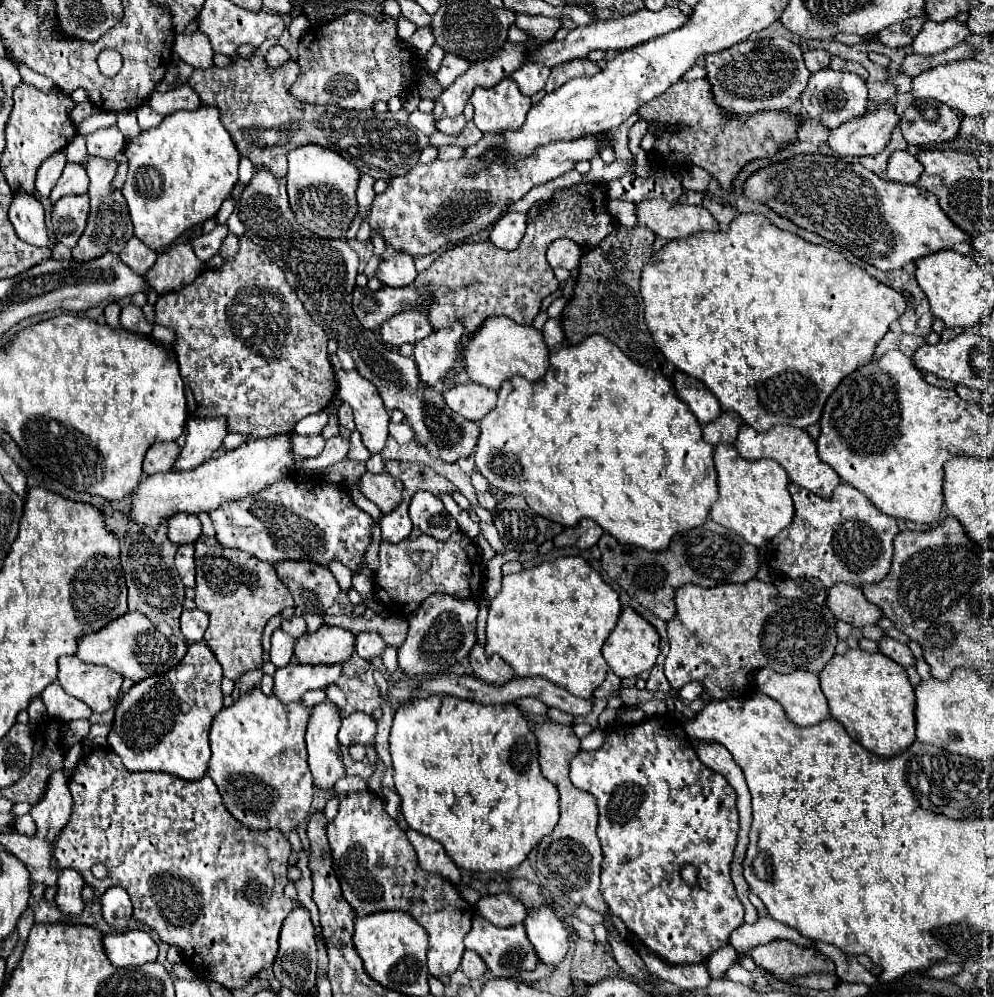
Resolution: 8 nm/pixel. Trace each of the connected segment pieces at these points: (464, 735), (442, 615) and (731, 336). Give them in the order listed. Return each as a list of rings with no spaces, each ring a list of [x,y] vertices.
[[[431,695],[425,699],[413,699],[409,703],[403,703],[393,719],[393,727],[391,727],[391,757],[393,757],[393,769],[395,769],[395,789],[401,795],[401,809],[405,815],[405,821],[411,829],[419,831],[425,837],[431,837],[435,841],[439,841],[447,855],[453,859],[453,863],[457,867],[469,869],[469,871],[511,871],[515,867],[519,867],[529,851],[547,835],[553,831],[553,827],[559,821],[559,793],[557,787],[547,781],[541,775],[539,769],[539,751],[537,751],[537,739],[529,729],[529,721],[523,717],[523,713],[511,705],[477,705],[465,699],[457,699],[457,697],[445,697],[445,695]]]
[[[431,595],[409,619],[409,633],[397,651],[397,665],[407,675],[437,675],[447,671],[469,655],[477,643],[475,635],[477,605],[469,599],[455,599],[451,595]]]
[[[743,213],[735,217],[733,223],[729,225],[729,231],[725,233],[701,233],[701,235],[669,241],[661,251],[657,251],[651,257],[651,267],[649,263],[643,267],[641,295],[645,303],[647,327],[653,335],[655,345],[661,349],[661,353],[683,373],[705,383],[705,387],[711,393],[715,393],[715,397],[721,401],[723,411],[739,413],[743,421],[751,425],[755,431],[769,431],[775,425],[791,425],[797,429],[805,429],[817,423],[827,397],[835,391],[841,379],[853,373],[857,367],[871,361],[877,343],[889,331],[891,321],[899,319],[905,311],[905,299],[899,291],[867,275],[861,267],[849,263],[839,251],[833,251],[823,245],[813,245],[795,233],[781,231],[765,215],[757,215],[757,213]]]

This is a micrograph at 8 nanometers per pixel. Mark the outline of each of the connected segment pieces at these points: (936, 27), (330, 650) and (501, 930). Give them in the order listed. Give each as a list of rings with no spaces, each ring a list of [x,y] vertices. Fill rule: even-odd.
[[[949,19],[943,23],[927,21],[919,35],[913,41],[913,51],[921,55],[935,55],[945,49],[957,47],[965,37],[969,37],[969,27],[965,23],[959,23],[957,19]]]
[[[319,627],[313,635],[303,635],[295,641],[295,657],[299,663],[341,665],[355,651],[355,635],[341,627]]]
[[[475,915],[473,929],[465,937],[465,949],[479,953],[479,957],[485,961],[489,971],[501,979],[513,979],[517,975],[517,971],[535,969],[539,963],[537,955],[533,953],[533,945],[529,943],[529,939],[525,935],[525,927],[521,923],[513,925],[513,927],[497,927]]]

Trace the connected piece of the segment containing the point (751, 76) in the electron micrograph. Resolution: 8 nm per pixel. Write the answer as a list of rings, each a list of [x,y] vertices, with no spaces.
[[[785,37],[741,41],[719,53],[705,55],[705,69],[717,105],[729,109],[735,117],[749,117],[769,109],[791,109],[811,77],[799,45]]]

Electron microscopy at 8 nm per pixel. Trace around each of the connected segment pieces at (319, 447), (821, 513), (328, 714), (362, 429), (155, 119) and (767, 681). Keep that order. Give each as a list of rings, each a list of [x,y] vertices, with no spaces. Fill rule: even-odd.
[[[291,433],[291,449],[295,457],[305,459],[305,457],[317,457],[325,447],[323,435],[297,435]]]
[[[789,483],[789,493],[795,503],[795,517],[767,547],[769,565],[797,577],[819,577],[829,589],[837,583],[849,583],[855,587],[881,581],[891,569],[893,539],[899,533],[897,521],[881,511],[855,487],[841,483],[831,499],[817,497],[815,493]]]
[[[323,701],[321,705],[313,705],[305,741],[309,753],[309,767],[315,779],[315,787],[331,789],[341,777],[345,777],[345,769],[339,755],[337,729],[341,727],[341,715],[335,703]]]
[[[355,369],[337,371],[337,395],[353,407],[357,431],[363,437],[369,453],[381,453],[389,437],[389,413],[373,385],[365,381]]]
[[[147,103],[145,105],[141,105],[137,111],[137,119],[139,119],[139,125],[143,127],[143,129],[151,129],[151,127],[157,127],[161,121],[163,121],[163,115],[159,115],[159,113],[155,113]]]
[[[765,667],[765,669],[759,669],[753,673],[753,683],[755,687],[773,697],[775,701],[781,703],[781,707],[785,709],[787,717],[799,725],[799,727],[809,727],[809,725],[815,725],[815,723],[821,723],[823,719],[829,719],[829,705],[827,705],[827,699],[819,687],[819,677],[809,673],[809,671],[793,671],[789,675],[779,675],[775,673],[773,669]]]

